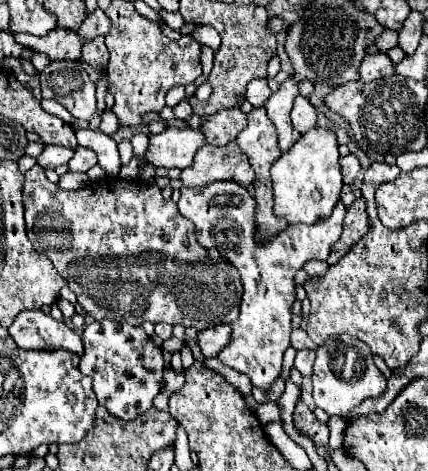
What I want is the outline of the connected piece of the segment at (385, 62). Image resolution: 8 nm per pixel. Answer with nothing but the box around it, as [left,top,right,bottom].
[359,52,393,82]

